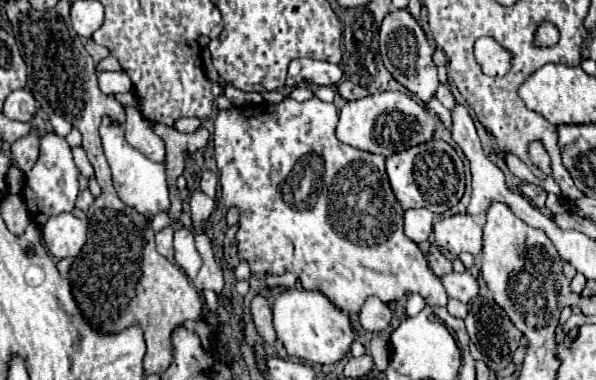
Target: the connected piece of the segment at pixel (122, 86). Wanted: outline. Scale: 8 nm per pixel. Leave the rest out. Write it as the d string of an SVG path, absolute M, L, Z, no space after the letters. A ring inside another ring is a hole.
M100 72L98 86L104 94L118 94L118 92L132 92L132 82L126 72Z

